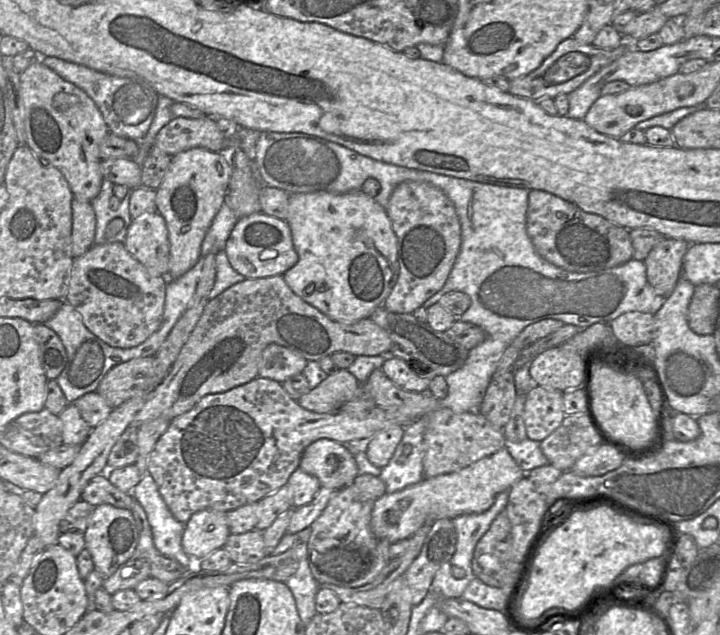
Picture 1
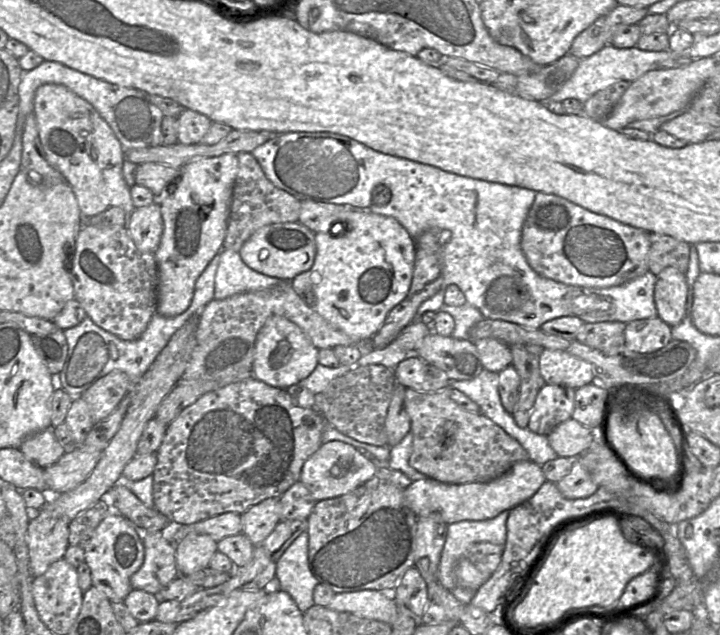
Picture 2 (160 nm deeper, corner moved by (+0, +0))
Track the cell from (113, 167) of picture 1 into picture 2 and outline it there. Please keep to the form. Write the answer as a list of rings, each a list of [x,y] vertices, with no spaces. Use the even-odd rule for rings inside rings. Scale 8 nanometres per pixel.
[[[142,163],[136,167],[135,182],[159,198],[165,193],[167,185],[178,179],[180,169],[159,163]]]

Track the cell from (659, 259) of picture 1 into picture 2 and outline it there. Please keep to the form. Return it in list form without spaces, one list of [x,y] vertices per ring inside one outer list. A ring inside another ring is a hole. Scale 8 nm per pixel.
[[[667,267],[656,275],[654,303],[661,320],[670,327],[678,325],[686,314],[687,280],[675,267]]]

